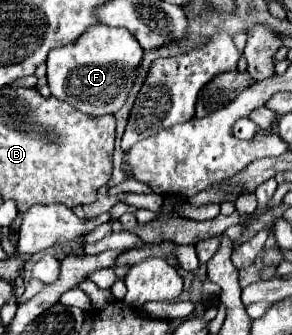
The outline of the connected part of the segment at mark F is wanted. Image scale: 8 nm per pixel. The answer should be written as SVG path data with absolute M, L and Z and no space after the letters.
M95 24L73 44L51 50L47 58L47 84L51 96L71 104L89 118L115 114L125 104L137 80L141 58L143 50L127 30Z

